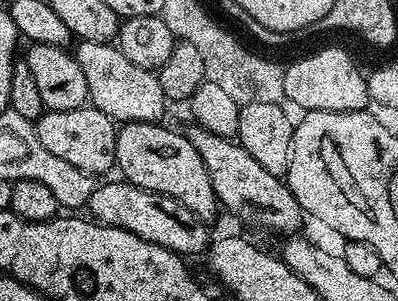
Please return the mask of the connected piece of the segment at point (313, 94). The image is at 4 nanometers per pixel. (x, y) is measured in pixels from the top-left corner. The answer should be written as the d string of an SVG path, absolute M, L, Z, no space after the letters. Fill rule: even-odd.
M323 47L296 63L288 62L284 73L284 93L288 100L309 111L366 111L369 107L367 75L359 72L355 59L339 47Z

